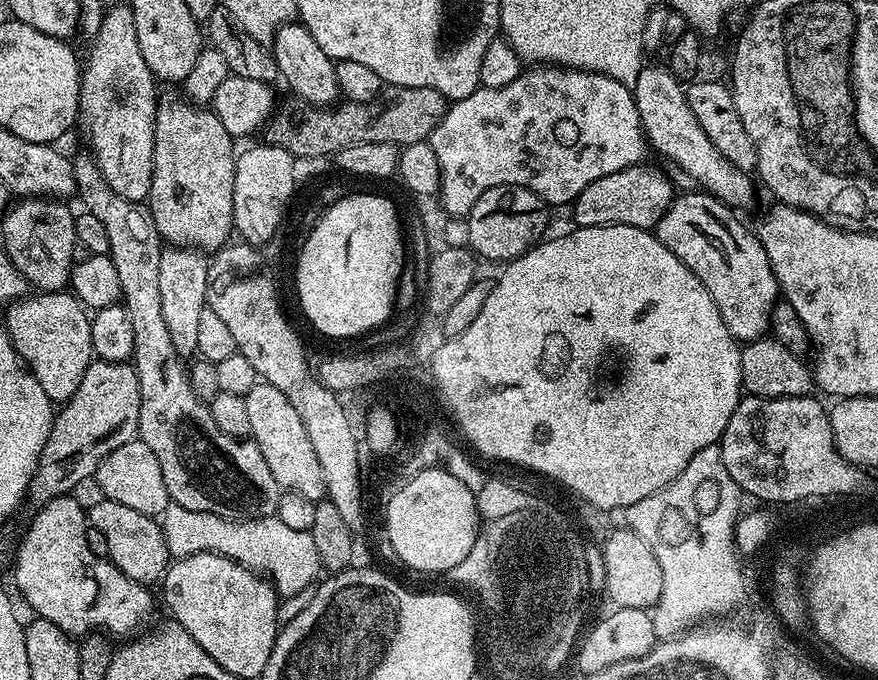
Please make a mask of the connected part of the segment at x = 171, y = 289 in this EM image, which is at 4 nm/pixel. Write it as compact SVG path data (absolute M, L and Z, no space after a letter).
M168 246L161 251L158 291L162 297L162 318L166 318L166 330L170 330L170 338L174 338L176 352L181 358L191 357L196 352L198 318L208 303L207 285L208 260L203 251L187 246Z

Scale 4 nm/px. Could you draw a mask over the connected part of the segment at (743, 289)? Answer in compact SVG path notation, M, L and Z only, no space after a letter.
M703 190L688 192L685 196L677 195L666 214L657 222L654 234L676 257L683 262L693 274L710 290L710 298L714 298L714 306L718 306L718 314L722 314L722 322L726 322L726 330L737 342L759 340L769 331L772 323L772 307L778 303L781 295L780 284L776 280L774 270L770 266L770 258L766 258L766 250L762 250L762 242L756 237L751 227L747 228L739 220L737 213L709 196Z

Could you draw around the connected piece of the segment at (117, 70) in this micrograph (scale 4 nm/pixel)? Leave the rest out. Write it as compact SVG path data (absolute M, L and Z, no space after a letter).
M127 3L120 4L117 8L109 7L105 11L102 18L102 26L98 26L98 34L91 39L92 49L88 52L88 61L85 59L82 64L80 74L80 114L79 123L84 123L84 132L88 135L87 147L96 158L96 165L102 170L102 174L106 178L106 182L110 182L110 186L122 198L127 200L135 200L137 202L147 201L148 191L150 190L150 182L152 181L152 159L154 158L154 126L156 125L156 105L158 103L158 95L156 96L156 87L158 81L153 76L150 66L146 66L146 58L142 58L142 50L138 47L138 30L134 30L134 14L131 7Z

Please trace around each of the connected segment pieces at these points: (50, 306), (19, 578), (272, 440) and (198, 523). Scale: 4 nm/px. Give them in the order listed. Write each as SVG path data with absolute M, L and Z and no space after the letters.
M71 291L40 292L8 305L6 323L8 336L32 377L46 390L53 402L67 402L78 390L82 374L94 359L92 322L83 304Z
M72 494L55 496L53 500L47 500L42 507L35 509L36 517L33 518L32 525L25 530L20 544L18 540L18 547L14 552L16 588L24 595L25 602L36 611L35 615L39 619L54 622L54 626L58 626L73 638L100 633L112 638L135 637L153 623L152 611L156 608L155 602L152 601L153 589L149 585L126 578L126 574L122 574L122 570L118 570L118 566L114 566L111 560L96 556L94 550L90 550L86 542L90 527L86 508L85 505L80 505L76 498Z
M258 382L254 390L250 390L250 394L244 397L244 401L250 417L251 439L256 441L258 450L262 450L262 458L266 458L266 466L270 466L281 489L303 494L305 498L317 502L325 499L322 466L318 466L318 454L314 454L314 445L306 435L306 426L298 410L290 406L290 398L286 398L286 394L282 394L282 390L272 384Z
M170 502L159 521L169 557L179 558L199 552L222 554L242 567L249 568L251 572L270 578L270 583L280 598L296 596L304 591L307 593L317 583L321 575L319 572L322 572L318 546L314 546L312 533L294 530L276 516L231 520L218 514L206 514L202 510L186 510L186 506Z

